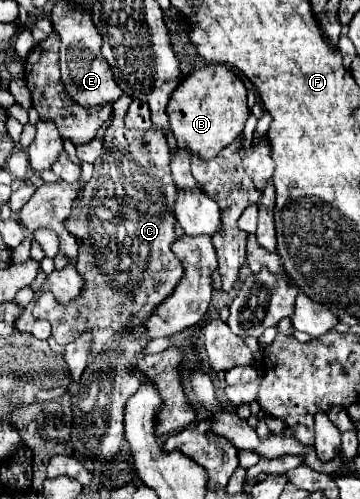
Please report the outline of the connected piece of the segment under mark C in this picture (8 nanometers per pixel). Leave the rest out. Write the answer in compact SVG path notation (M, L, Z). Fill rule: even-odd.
M123 95L113 103L113 115L109 129L103 133L105 151L95 161L91 181L83 187L79 199L75 199L73 213L63 223L71 235L79 241L77 271L87 279L87 287L79 299L71 303L57 303L51 292L43 292L35 301L33 315L47 319L53 327L53 337L59 345L71 343L83 331L93 333L91 351L97 355L103 343L115 333L123 333L131 319L147 317L149 307L155 307L155 295L163 287L163 299L171 295L183 267L173 255L171 245L175 235L175 191L177 185L171 179L169 169L169 145L163 131L127 131L123 117L131 97ZM161 133L161 149L153 143L153 137Z

